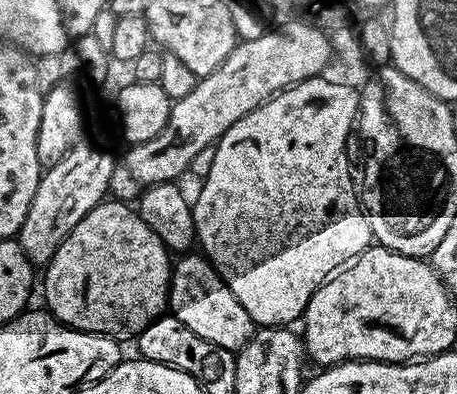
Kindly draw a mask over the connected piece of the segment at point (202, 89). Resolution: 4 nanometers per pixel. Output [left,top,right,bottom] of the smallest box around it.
[110,22,332,202]

